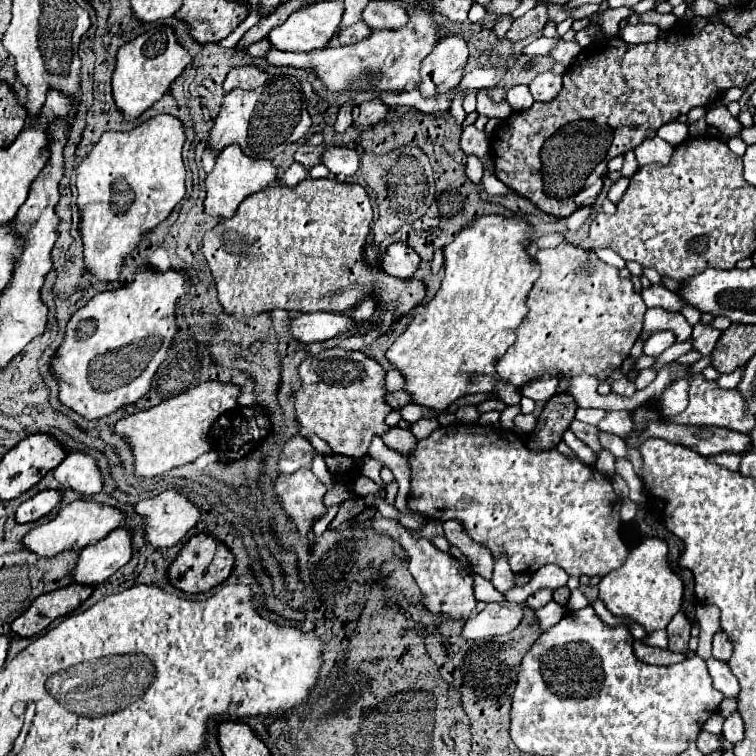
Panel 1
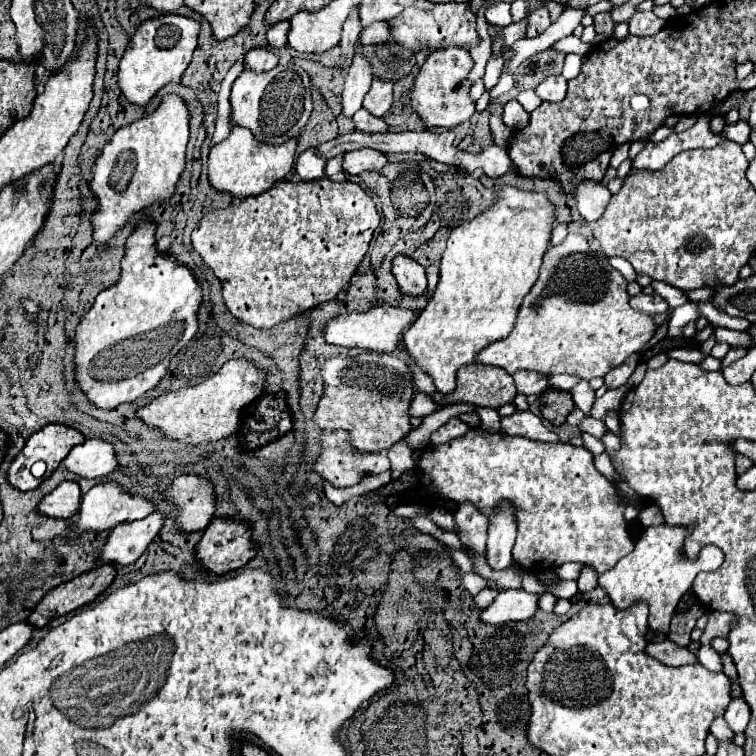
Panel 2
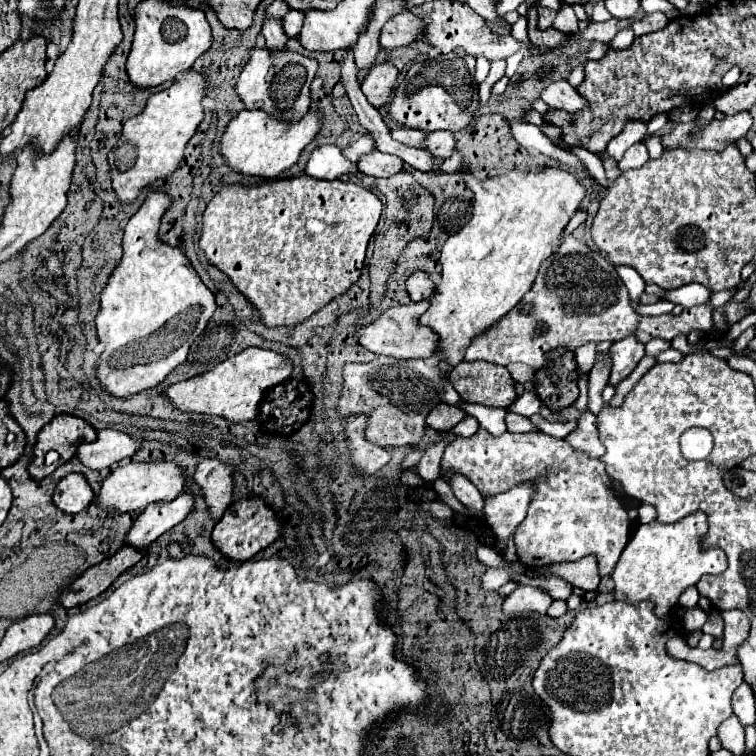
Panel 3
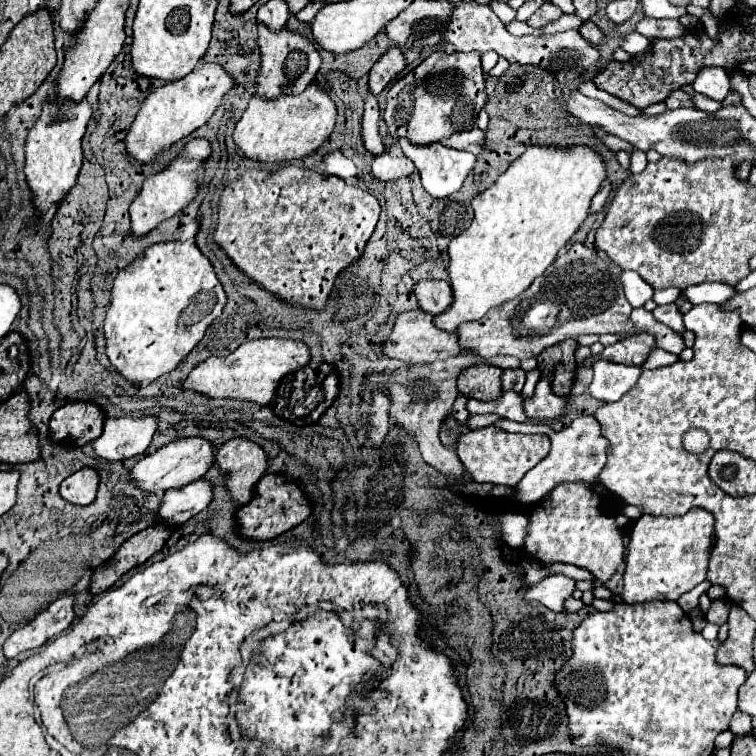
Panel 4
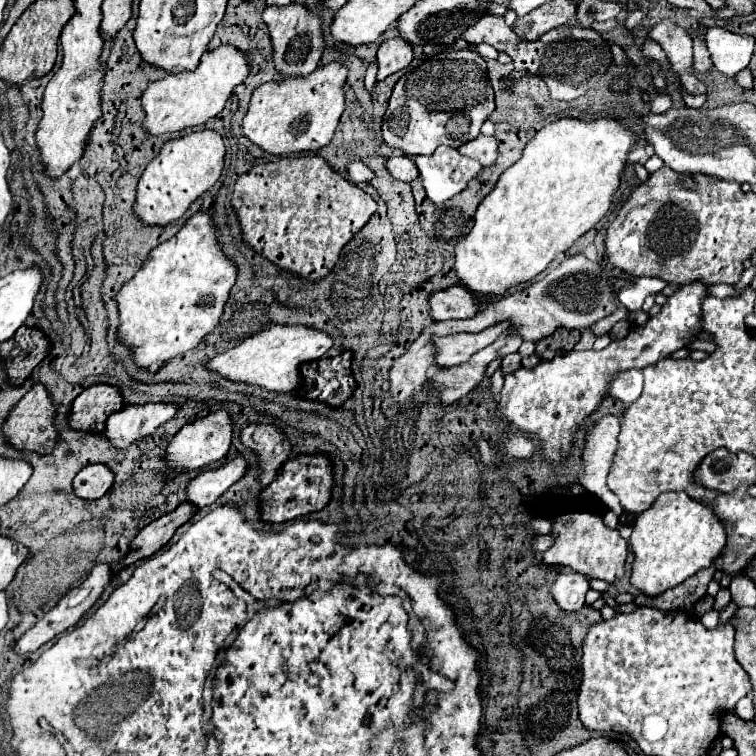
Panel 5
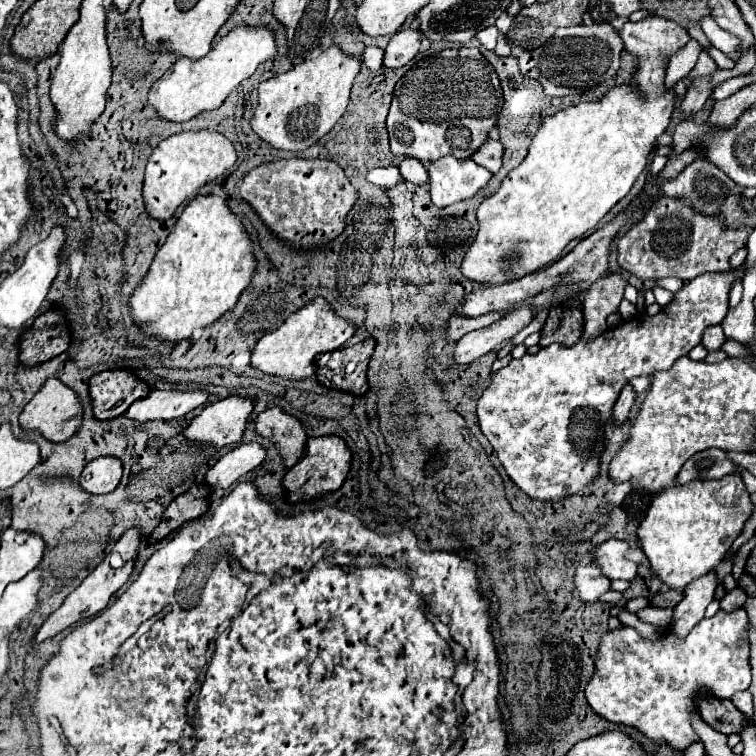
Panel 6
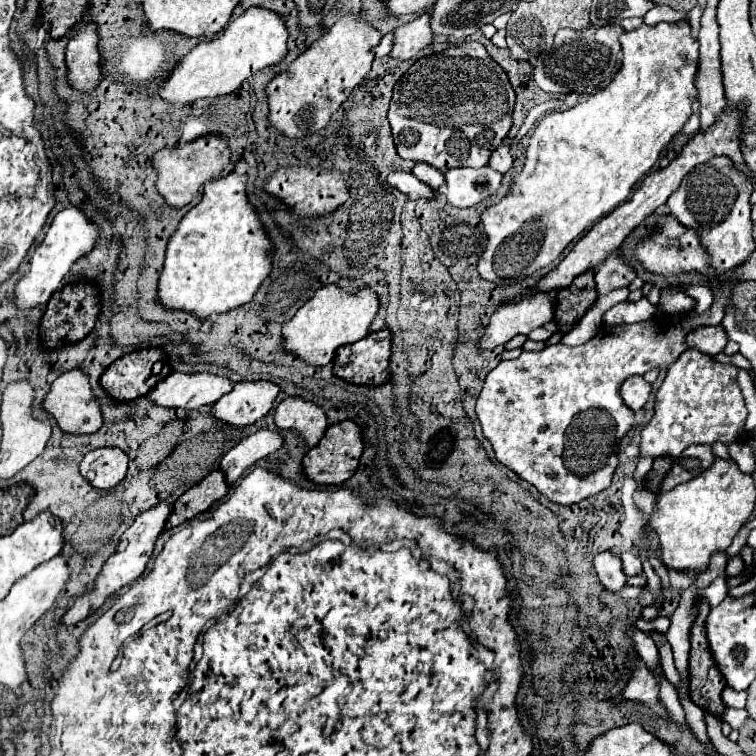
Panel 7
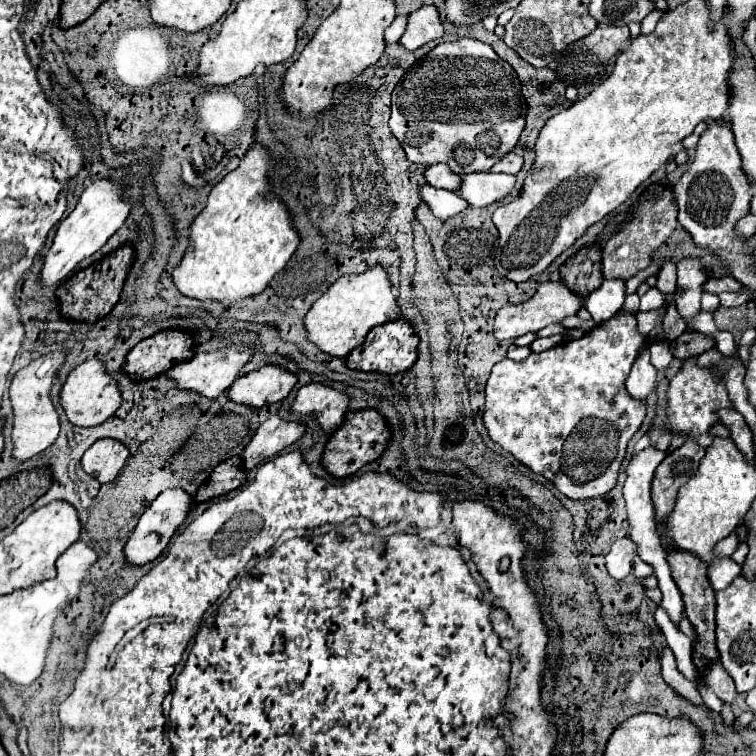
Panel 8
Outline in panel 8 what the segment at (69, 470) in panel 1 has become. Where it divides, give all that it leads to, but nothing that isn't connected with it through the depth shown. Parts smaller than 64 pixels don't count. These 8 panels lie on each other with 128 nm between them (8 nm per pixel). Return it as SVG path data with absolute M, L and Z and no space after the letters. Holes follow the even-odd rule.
M230 344L230 346L222 348L222 350L198 352L192 360L182 362L182 364L176 364L174 368L170 368L168 374L170 374L170 378L176 380L176 386L178 388L186 388L186 390L200 392L206 398L218 398L240 376L242 366L252 358L254 352L256 352L254 346L238 346L238 344Z

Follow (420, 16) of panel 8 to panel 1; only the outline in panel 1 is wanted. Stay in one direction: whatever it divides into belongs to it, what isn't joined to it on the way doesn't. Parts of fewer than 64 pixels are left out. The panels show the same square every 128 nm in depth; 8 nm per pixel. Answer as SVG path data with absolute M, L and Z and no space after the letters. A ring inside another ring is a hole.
M372 98L372 100L366 100L362 102L360 106L360 116L358 120L352 124L352 126L366 126L366 124L378 124L386 118L390 106L386 106L380 98Z

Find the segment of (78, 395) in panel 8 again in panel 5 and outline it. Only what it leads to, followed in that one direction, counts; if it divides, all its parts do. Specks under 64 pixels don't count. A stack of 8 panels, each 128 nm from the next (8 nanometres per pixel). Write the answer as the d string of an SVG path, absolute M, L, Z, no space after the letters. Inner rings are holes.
M34 384L32 390L12 408L6 426L4 426L4 434L8 438L8 442L12 442L16 448L28 448L34 450L38 454L50 454L54 450L54 444L58 442L58 432L54 426L54 416L56 416L56 406L52 402L50 390L44 384Z

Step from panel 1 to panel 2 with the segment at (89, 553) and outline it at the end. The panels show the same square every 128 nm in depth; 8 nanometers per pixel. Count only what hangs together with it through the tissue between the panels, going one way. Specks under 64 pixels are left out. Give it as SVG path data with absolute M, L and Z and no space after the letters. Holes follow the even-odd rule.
M154 512L142 520L118 524L118 528L112 530L108 542L102 548L100 560L114 566L128 566L136 562L148 548L148 544L154 540L154 536L158 536L164 526L164 520L166 518L162 512Z

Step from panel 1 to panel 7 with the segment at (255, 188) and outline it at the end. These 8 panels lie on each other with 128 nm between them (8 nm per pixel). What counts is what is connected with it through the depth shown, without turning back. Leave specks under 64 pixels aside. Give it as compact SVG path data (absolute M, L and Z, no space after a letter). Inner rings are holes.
M346 12L332 28L328 28L318 40L314 40L282 74L278 74L268 86L270 124L284 136L302 138L306 134L322 130L330 116L350 96L352 88L362 82L374 62L374 46L382 34L366 22L364 12Z

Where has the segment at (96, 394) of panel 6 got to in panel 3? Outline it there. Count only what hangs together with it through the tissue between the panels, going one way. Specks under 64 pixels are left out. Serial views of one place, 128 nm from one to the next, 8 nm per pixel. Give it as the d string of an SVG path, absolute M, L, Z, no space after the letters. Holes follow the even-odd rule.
M74 414L54 416L52 422L48 422L38 434L38 442L34 446L34 460L30 464L32 478L44 478L52 474L58 466L76 456L80 444L94 440L96 440L96 430L86 420ZM48 450L60 452L60 460L54 462L52 466L44 466L44 456Z

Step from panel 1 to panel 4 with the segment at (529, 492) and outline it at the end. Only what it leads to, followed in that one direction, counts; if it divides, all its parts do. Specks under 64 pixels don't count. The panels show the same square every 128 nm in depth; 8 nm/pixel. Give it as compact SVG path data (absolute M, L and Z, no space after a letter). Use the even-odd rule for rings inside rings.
M496 426L464 432L458 440L456 454L474 482L490 482L516 486L522 476L534 468L550 452L550 438L546 434L510 434ZM560 484L550 496L532 512L524 550L544 562L564 562L586 568L598 582L610 580L610 576L624 562L622 532L612 516L600 512L600 498L590 492L590 484Z

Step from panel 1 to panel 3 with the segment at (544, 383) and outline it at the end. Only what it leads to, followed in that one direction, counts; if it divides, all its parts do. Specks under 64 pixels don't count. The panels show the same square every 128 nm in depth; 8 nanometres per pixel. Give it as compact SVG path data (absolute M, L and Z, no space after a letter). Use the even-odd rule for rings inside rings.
M588 342L588 344L580 346L580 348L576 348L576 350L574 350L574 354L576 354L576 362L578 362L578 374L582 376L582 374L584 374L584 370L592 368L592 364L594 364L596 344L594 344L594 342Z

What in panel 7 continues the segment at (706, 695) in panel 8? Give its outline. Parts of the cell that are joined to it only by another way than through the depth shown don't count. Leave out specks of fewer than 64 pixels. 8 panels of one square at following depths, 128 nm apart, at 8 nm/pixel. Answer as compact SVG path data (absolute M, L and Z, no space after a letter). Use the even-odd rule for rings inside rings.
M728 708L724 714L722 714L722 720L728 722L732 728L740 728L748 718L748 712L746 710L734 710L734 708Z

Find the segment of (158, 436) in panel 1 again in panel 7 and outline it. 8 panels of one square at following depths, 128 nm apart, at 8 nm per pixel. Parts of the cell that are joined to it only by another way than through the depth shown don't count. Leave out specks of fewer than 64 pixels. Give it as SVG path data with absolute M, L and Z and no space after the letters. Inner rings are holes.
M326 284L296 312L296 316L288 324L284 324L284 348L300 356L308 364L326 366L334 360L334 352L340 346L354 344L370 332L370 324L374 322L378 308L380 298L370 286L364 286L356 294L352 294L336 284Z

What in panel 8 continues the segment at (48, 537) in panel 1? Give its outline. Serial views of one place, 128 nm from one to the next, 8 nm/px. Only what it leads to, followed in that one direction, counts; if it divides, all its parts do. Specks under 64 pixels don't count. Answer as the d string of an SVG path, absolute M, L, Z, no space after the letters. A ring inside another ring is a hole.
M266 364L260 370L240 376L228 390L230 400L254 408L284 400L296 386L298 376L282 366Z

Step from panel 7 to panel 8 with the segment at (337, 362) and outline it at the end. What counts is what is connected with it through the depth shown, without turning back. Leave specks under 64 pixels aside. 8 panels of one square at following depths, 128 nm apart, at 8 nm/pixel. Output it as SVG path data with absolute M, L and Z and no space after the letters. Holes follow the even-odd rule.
M402 318L390 320L386 324L378 324L376 328L372 328L364 344L354 348L354 352L350 352L350 356L346 358L346 364L348 368L356 368L356 370L396 374L396 372L402 372L414 366L418 358L418 342L420 338L414 336L414 326L408 320L402 320Z

